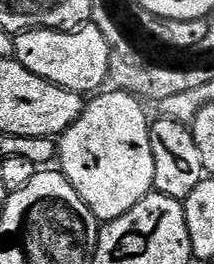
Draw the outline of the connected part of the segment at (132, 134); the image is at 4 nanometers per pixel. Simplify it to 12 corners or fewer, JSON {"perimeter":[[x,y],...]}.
{"perimeter":[[103,90],[58,137],[57,164],[95,219],[154,189],[137,96]]}

